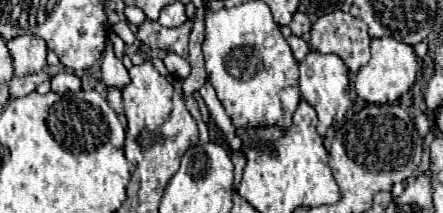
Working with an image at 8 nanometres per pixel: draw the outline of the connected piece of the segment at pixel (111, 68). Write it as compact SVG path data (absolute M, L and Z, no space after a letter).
M106 50L104 58L102 58L102 80L106 86L118 86L118 88L122 88L130 82L128 70L124 68L122 60L118 60L112 50Z

